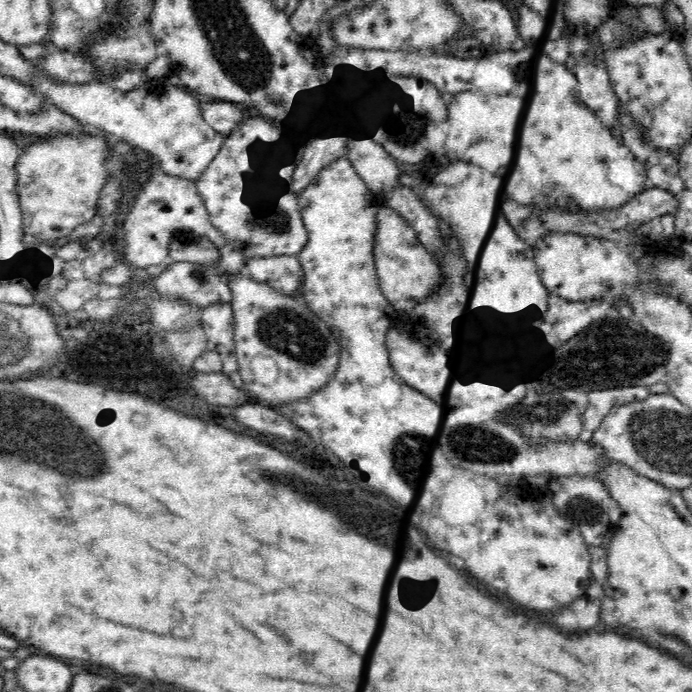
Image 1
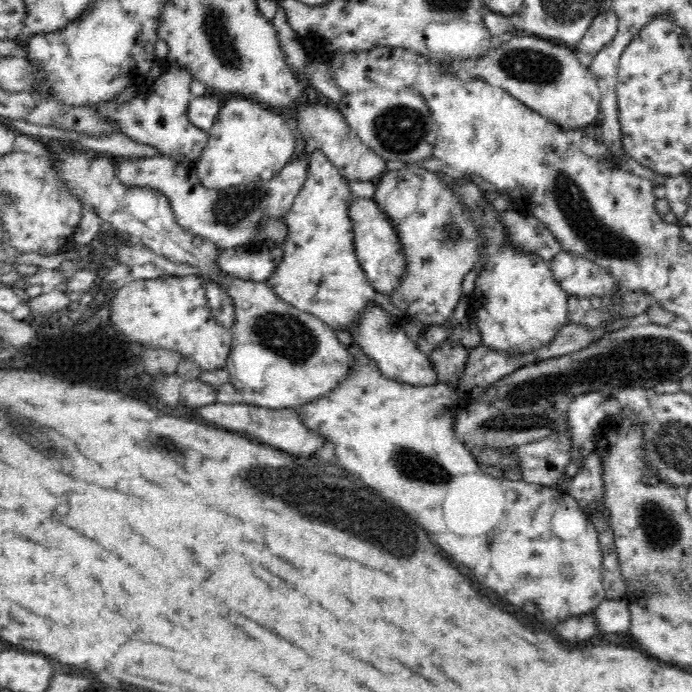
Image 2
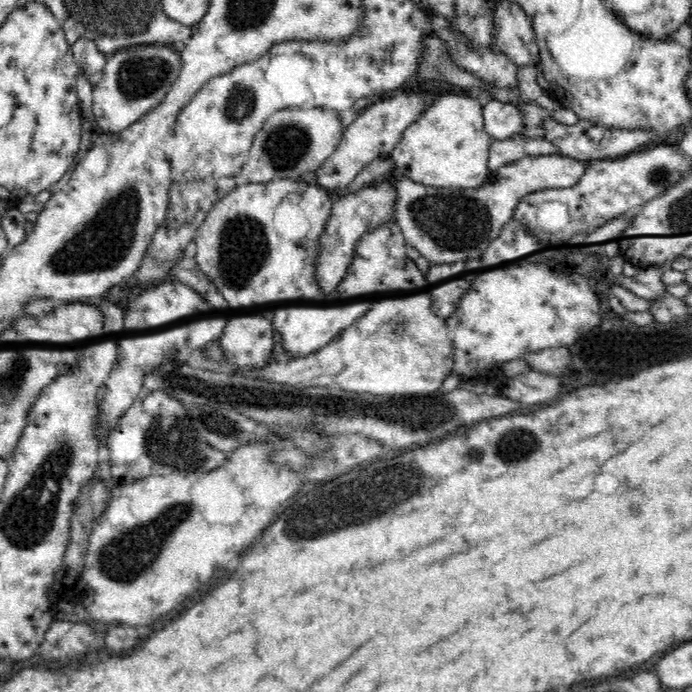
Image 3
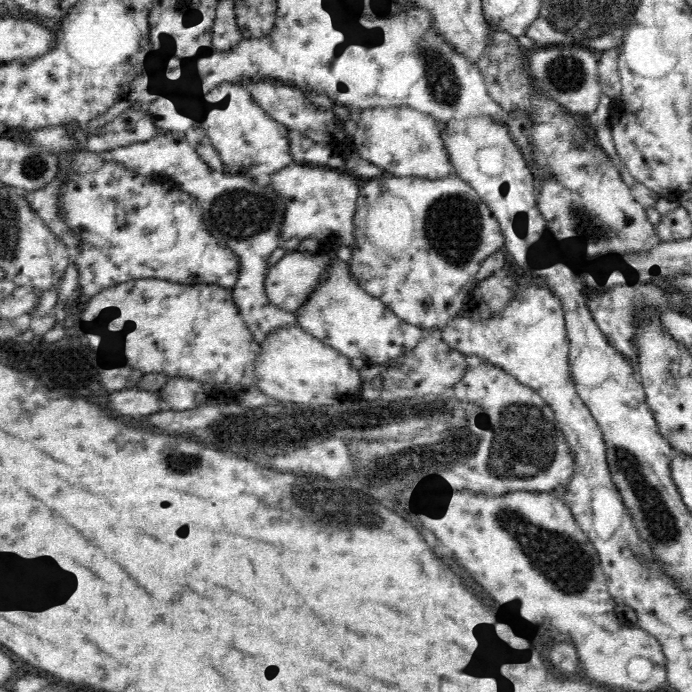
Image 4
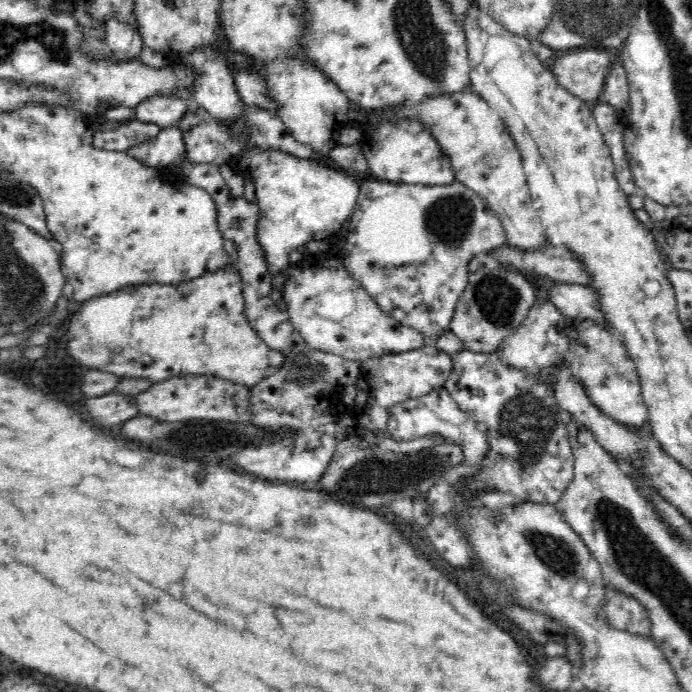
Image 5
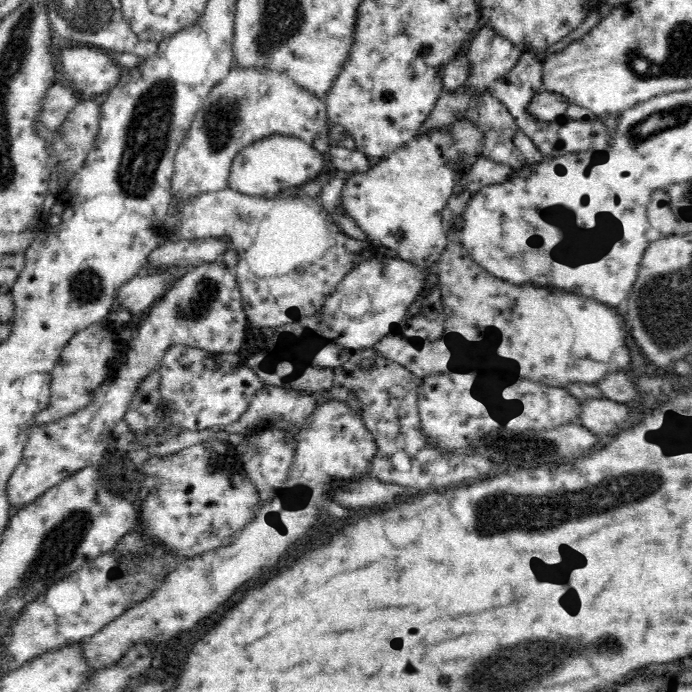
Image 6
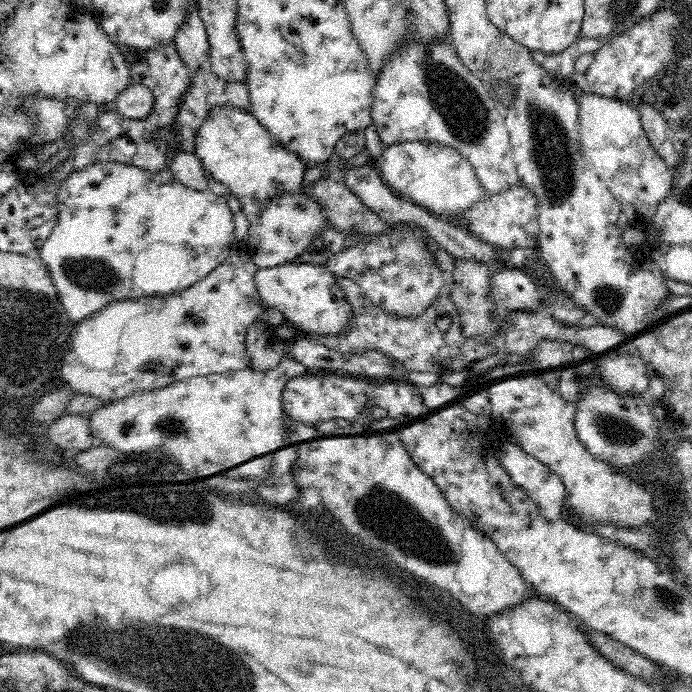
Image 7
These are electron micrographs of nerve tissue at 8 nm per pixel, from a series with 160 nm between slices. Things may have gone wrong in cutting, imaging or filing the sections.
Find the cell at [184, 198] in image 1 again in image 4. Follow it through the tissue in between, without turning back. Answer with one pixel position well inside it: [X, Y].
[248, 218]

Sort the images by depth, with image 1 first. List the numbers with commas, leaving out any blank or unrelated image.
1, 2, 3, 4, 5, 6, 7

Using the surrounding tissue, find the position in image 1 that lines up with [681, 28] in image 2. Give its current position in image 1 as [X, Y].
[672, 25]

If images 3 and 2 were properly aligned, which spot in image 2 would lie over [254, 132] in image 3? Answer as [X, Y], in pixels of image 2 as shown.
[438, 124]

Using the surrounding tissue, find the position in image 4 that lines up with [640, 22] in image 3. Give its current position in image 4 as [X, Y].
[52, 15]

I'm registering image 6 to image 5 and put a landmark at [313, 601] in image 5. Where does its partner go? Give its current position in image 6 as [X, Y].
[378, 601]

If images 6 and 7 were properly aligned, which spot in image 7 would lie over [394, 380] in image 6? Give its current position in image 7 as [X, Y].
[299, 388]

